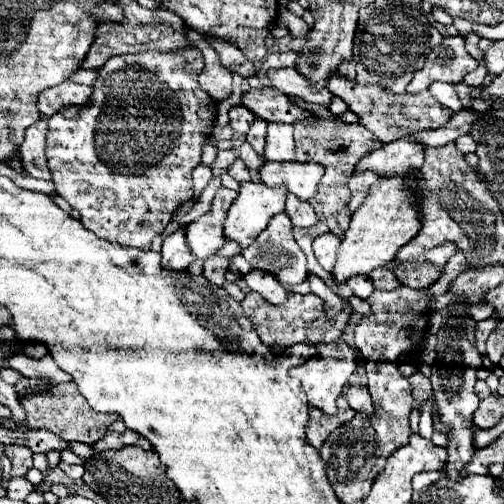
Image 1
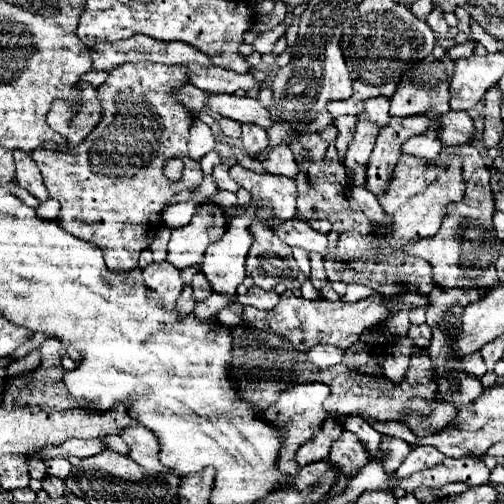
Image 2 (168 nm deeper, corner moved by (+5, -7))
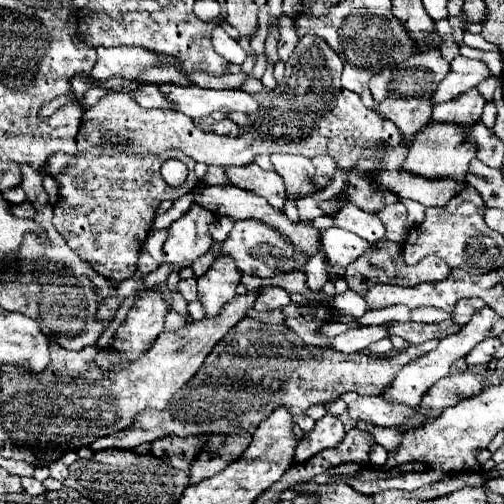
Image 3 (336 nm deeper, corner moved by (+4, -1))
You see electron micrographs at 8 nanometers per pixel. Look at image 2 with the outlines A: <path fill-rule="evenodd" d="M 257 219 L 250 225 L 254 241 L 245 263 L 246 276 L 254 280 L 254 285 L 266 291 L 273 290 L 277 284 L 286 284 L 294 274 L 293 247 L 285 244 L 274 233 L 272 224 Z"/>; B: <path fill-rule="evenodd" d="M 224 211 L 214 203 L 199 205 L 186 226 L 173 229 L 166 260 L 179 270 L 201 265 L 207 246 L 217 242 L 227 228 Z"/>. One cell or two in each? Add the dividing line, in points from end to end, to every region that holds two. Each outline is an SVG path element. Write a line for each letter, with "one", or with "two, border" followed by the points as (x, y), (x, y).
A: one
B: one

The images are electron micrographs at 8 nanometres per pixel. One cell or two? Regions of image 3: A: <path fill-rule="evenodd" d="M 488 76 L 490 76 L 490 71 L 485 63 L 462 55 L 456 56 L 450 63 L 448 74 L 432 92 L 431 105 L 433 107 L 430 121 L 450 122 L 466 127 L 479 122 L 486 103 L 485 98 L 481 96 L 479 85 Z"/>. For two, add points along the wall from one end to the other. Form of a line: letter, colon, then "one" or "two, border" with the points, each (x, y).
A: two, border (478, 87), (473, 86), (463, 91), (457, 97), (436, 103), (433, 106)

